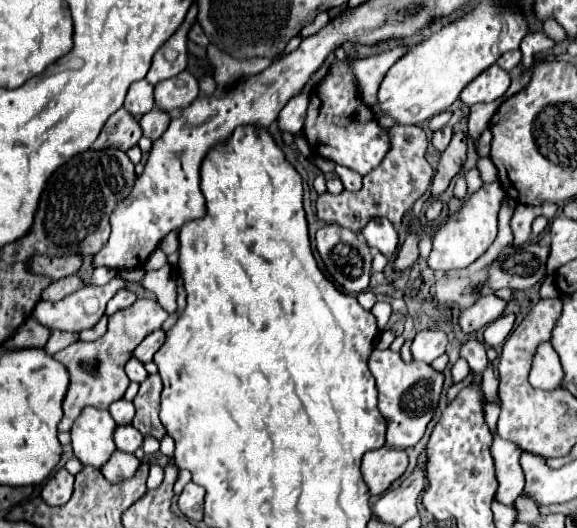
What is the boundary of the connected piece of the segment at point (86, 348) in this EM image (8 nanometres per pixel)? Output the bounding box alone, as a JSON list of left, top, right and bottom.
[54,298,168,432]

